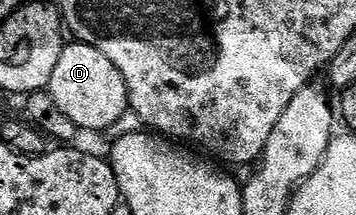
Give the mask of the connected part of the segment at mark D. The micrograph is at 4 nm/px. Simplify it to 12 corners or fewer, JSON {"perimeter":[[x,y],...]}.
{"perimeter":[[71,42],[49,91],[84,133],[129,112],[127,87],[101,50]]}

